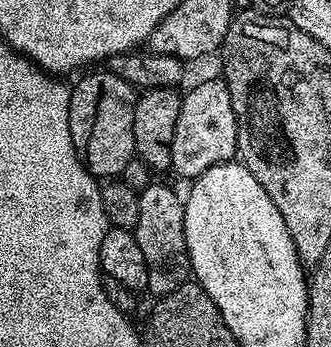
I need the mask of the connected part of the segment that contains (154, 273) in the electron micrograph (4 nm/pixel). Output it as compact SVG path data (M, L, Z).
M153 183L139 190L138 223L134 230L138 247L146 255L149 294L163 295L174 291L190 277L190 262L184 234L184 202L168 185Z

